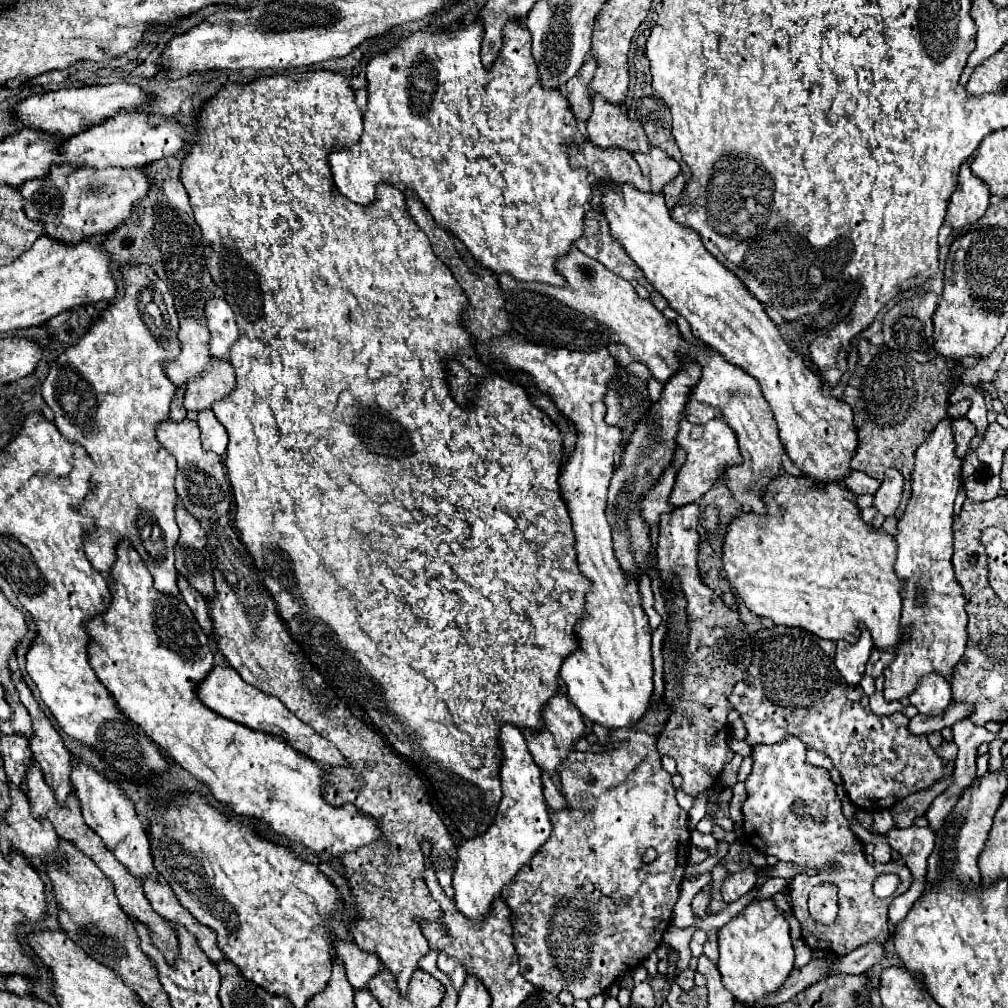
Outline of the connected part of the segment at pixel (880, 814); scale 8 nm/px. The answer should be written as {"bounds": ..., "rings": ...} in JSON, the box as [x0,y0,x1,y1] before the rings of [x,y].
{"bounds":[870,809,894,834],"rings":[[[888,809],[878,811],[874,814],[874,826],[870,830],[873,834],[886,834],[894,827],[892,815]]]}

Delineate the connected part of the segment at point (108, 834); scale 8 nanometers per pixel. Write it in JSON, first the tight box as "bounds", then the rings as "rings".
{"bounds":[70,760,158,882],"rings":[[[76,760],[70,778],[74,784],[76,796],[80,800],[82,816],[84,816],[86,824],[104,840],[106,848],[112,850],[112,854],[128,868],[128,872],[136,880],[144,882],[148,876],[158,876],[156,868],[154,868],[154,858],[150,852],[148,834],[134,812],[134,804],[124,796],[120,786],[106,782],[102,774],[98,774],[94,768],[86,766],[82,760]]]}

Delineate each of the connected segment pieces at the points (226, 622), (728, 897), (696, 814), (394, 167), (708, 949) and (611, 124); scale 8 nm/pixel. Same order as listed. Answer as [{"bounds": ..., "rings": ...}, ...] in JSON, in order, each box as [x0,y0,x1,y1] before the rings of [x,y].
[{"bounds":[208,520,456,994],"rings":[[[228,520],[208,524],[208,550],[212,554],[218,590],[216,598],[208,602],[210,618],[214,622],[212,652],[220,652],[248,684],[256,686],[264,694],[276,696],[320,736],[336,742],[350,762],[350,768],[332,768],[326,772],[330,786],[324,790],[324,798],[334,806],[352,802],[358,810],[374,816],[384,830],[382,842],[364,846],[364,850],[342,854],[340,858],[360,910],[360,920],[350,926],[350,932],[362,950],[376,952],[382,964],[396,976],[400,992],[408,994],[408,984],[412,974],[418,970],[418,960],[430,952],[418,918],[428,922],[442,920],[442,910],[430,896],[424,882],[426,856],[420,850],[420,842],[424,838],[432,842],[432,870],[436,876],[442,872],[442,878],[438,878],[440,886],[452,900],[456,844],[430,804],[428,784],[420,780],[406,758],[396,754],[396,750],[374,726],[356,718],[342,700],[334,696],[332,688],[300,650],[300,644],[290,636],[286,622],[280,618],[272,596],[258,576],[258,570],[252,568],[252,556],[246,552],[232,524]]]},{"bounds":[722,868,756,904],"rings":[[[744,868],[736,874],[728,874],[728,878],[722,884],[722,898],[726,904],[736,902],[740,896],[744,896],[748,890],[756,886],[756,874],[754,868]]]},{"bounds":[688,791,709,830],"rings":[[[709,791],[698,794],[695,797],[695,803],[688,812],[690,830],[696,828],[696,824],[706,815],[706,800],[709,797]]]},{"bounds":[328,22,590,286],"rings":[[[472,22],[466,28],[458,28],[452,32],[436,32],[430,34],[426,30],[412,34],[408,40],[404,40],[400,46],[392,48],[386,54],[378,54],[370,60],[366,68],[368,78],[368,108],[364,112],[364,132],[360,140],[348,148],[348,150],[336,150],[330,154],[328,162],[332,168],[332,178],[336,188],[350,198],[352,202],[360,206],[368,206],[376,202],[376,186],[380,182],[398,186],[402,190],[412,190],[418,200],[428,208],[428,212],[434,216],[434,220],[446,228],[448,232],[460,236],[460,242],[468,248],[468,252],[476,258],[478,266],[484,266],[484,270],[492,270],[492,274],[510,274],[518,282],[544,282],[552,286],[566,286],[564,276],[556,270],[558,258],[568,256],[572,244],[580,238],[584,230],[584,204],[590,200],[590,182],[588,172],[582,168],[570,168],[568,164],[568,144],[584,144],[584,136],[578,132],[578,122],[574,120],[574,114],[568,108],[568,100],[562,96],[560,90],[544,90],[540,86],[540,78],[536,72],[536,64],[530,52],[530,34],[524,28],[522,22],[510,22],[504,26],[504,46],[500,50],[500,56],[496,58],[492,70],[484,70],[480,62],[480,42],[482,42],[484,28],[480,22]]]},{"bounds":[703,930,719,963],"rings":[[[711,930],[708,932],[708,942],[704,944],[703,951],[713,963],[717,963],[719,958],[717,930]]]},{"bounds":[586,96,650,152],"rings":[[[602,96],[592,98],[592,116],[586,122],[588,140],[598,148],[624,148],[628,152],[648,152],[650,142],[638,122],[630,120],[620,106],[608,104]]]}]

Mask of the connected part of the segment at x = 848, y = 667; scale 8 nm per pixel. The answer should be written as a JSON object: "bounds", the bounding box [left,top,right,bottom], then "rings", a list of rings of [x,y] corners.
{"bounds":[836,628,874,686],"rings":[[[866,628],[862,630],[860,640],[856,644],[848,644],[844,640],[836,642],[836,668],[844,676],[848,686],[856,686],[862,680],[872,648],[874,642]]]}

